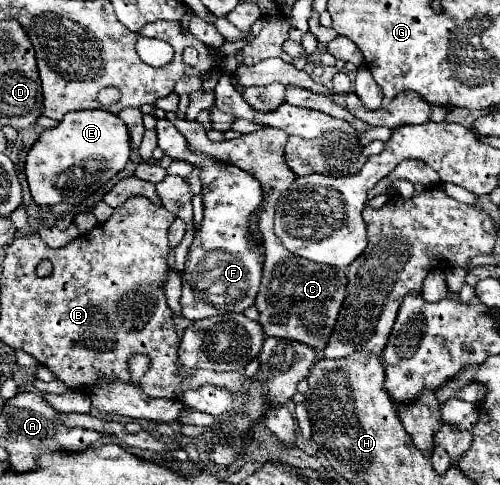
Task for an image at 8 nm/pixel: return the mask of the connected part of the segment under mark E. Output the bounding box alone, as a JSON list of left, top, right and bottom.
[25,109,129,207]

